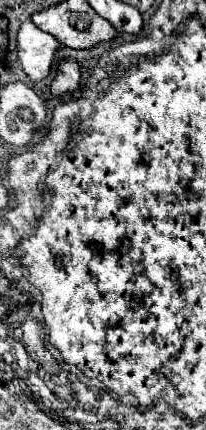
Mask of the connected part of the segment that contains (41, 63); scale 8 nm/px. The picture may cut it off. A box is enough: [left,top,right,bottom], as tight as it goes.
[17,20,61,80]

